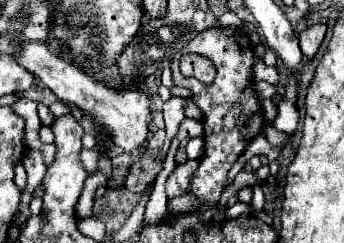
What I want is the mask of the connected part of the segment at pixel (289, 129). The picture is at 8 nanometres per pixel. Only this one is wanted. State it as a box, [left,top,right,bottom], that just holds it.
[273,76,299,134]

